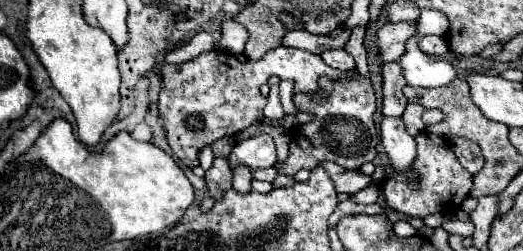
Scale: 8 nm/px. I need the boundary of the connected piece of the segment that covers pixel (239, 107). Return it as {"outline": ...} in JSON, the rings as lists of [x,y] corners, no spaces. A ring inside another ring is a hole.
{"outline":[[[275,47],[263,59],[249,63],[239,63],[233,55],[225,55],[221,51],[207,51],[179,65],[165,65],[163,89],[159,93],[159,115],[173,153],[187,167],[195,167],[199,165],[197,153],[201,147],[253,125],[263,115],[265,107],[265,97],[259,87],[273,75],[281,80],[295,81],[295,92],[299,89],[302,93],[315,93],[317,79],[321,75],[343,79],[347,73],[327,67],[319,55],[289,47]]]}

